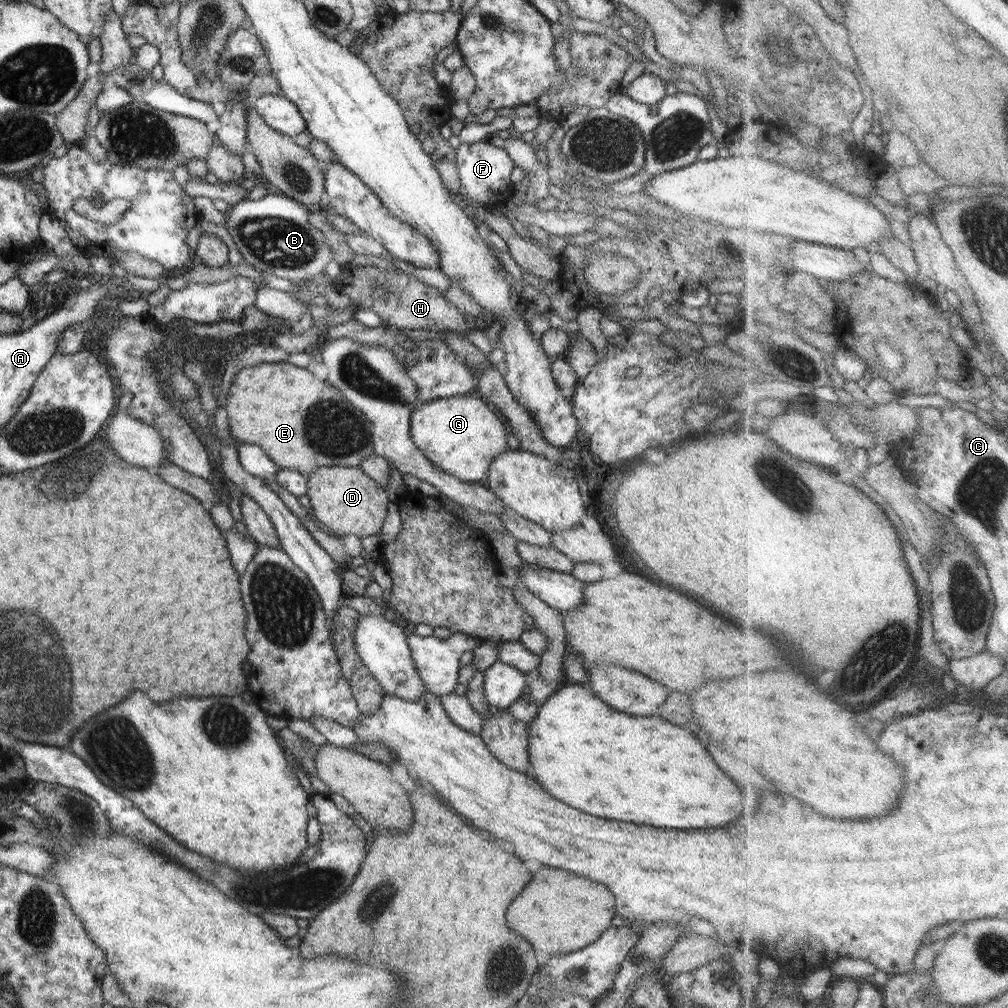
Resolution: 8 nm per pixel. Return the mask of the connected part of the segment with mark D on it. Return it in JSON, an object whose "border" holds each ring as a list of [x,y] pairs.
{"border":[[[318,467],[307,476],[310,516],[336,537],[379,534],[387,515],[388,495],[384,487],[358,467]]]}

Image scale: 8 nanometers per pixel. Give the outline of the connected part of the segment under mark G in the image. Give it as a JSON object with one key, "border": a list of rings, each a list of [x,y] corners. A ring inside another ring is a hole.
{"border":[[[477,395],[452,396],[448,398],[437,398],[419,404],[411,412],[410,434],[416,448],[419,448],[432,464],[441,468],[444,472],[454,475],[462,482],[474,482],[486,478],[489,465],[496,456],[508,449],[506,445],[510,429],[506,420],[485,399]]]}

